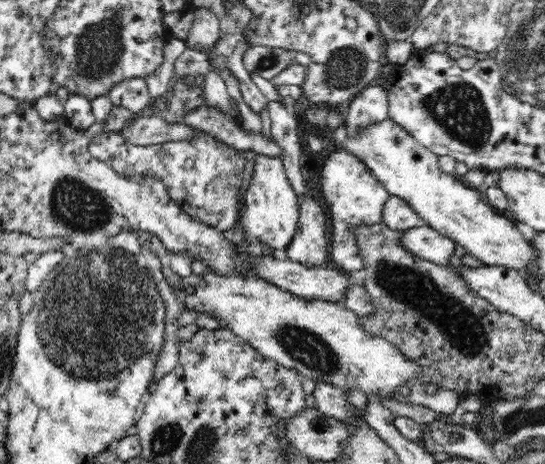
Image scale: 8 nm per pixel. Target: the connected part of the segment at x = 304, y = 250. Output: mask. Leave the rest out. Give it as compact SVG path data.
M306 195L302 198L298 229L285 250L287 260L303 264L306 268L328 265L328 222L325 208L321 208L313 197Z

